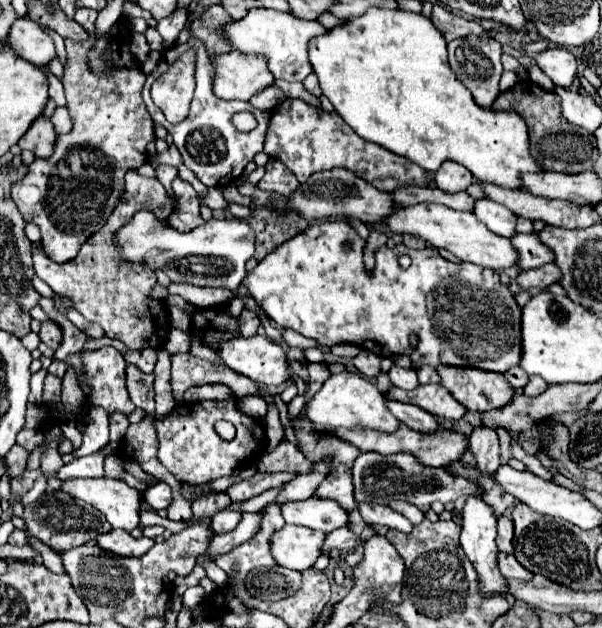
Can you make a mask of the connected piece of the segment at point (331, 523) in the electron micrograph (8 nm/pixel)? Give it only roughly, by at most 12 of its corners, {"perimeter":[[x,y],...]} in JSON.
{"perimeter":[[336,500],[282,506],[286,524],[332,532],[348,524]]}

